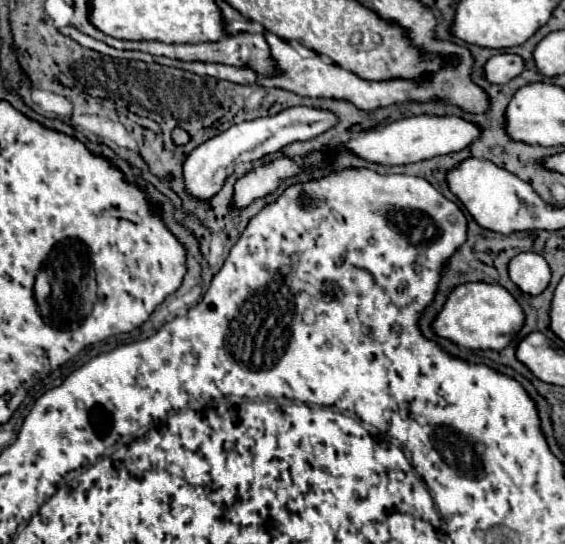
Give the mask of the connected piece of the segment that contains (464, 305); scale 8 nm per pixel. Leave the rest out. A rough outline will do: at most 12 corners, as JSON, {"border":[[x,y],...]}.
{"border":[[500,284],[456,286],[434,320],[438,336],[502,350],[524,310]]}

